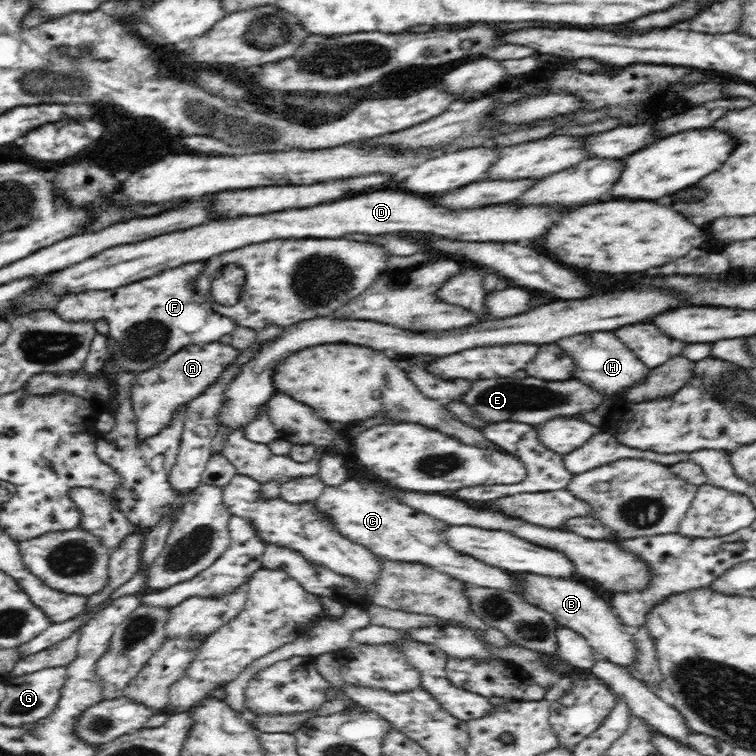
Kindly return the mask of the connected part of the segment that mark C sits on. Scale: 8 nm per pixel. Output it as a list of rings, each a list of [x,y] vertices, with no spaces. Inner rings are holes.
[[[350,476],[340,486],[325,486],[320,497],[315,500],[315,507],[323,516],[329,518],[331,525],[352,542],[361,544],[379,558],[400,562],[414,562],[426,564],[443,572],[452,578],[468,582],[484,588],[504,588],[510,592],[521,594],[521,590],[514,590],[514,576],[500,568],[492,568],[472,556],[464,556],[454,552],[446,546],[444,536],[440,530],[446,528],[444,522],[432,520],[424,516],[424,512],[416,512],[408,506],[398,504],[392,500],[380,484],[360,484]]]

